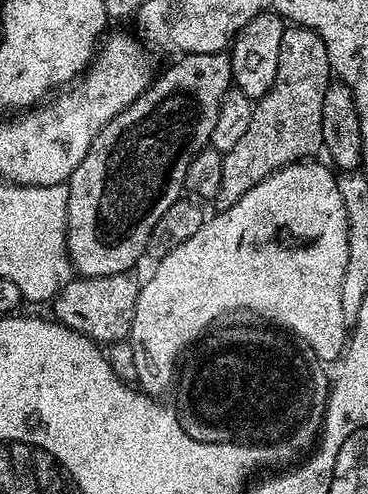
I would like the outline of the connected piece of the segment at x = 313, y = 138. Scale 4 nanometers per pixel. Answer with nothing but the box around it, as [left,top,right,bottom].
[213,26,333,210]

